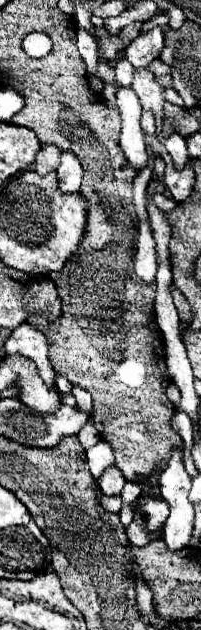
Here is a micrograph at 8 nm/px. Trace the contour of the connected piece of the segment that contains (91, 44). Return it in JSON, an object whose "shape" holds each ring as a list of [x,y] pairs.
{"shape":[[[79,29],[77,31],[77,49],[83,57],[83,61],[87,63],[87,71],[89,73],[95,73],[95,67],[97,67],[97,53],[95,53],[95,41],[89,37],[87,31]]]}

